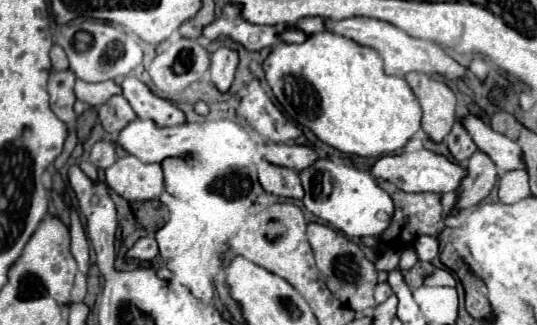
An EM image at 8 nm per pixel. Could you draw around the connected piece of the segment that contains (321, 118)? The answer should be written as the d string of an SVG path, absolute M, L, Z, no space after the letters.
M316 16L312 20L300 20L298 24L304 32L312 32L312 40L306 40L304 44L276 44L264 62L266 80L282 110L294 122L312 130L318 140L348 156L382 158L404 148L420 130L422 120L420 102L408 82L400 76L384 74L382 60L372 52L372 48L360 48L360 44L352 44L352 40L344 40L344 36L320 32L320 24L324 24L322 18Z

